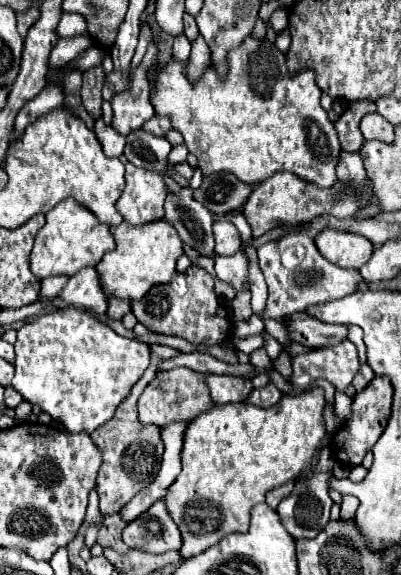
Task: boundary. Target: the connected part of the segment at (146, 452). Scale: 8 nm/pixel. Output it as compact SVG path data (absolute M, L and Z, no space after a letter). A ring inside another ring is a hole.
M154 344L150 348L150 364L144 374L132 388L132 394L120 404L120 410L116 410L116 418L112 418L112 422L106 422L104 426L100 426L100 430L94 430L90 436L94 440L94 444L100 448L102 456L104 456L104 464L98 472L98 496L100 496L100 512L102 516L108 514L116 514L130 498L134 498L142 488L146 488L158 474L160 464L162 464L162 452L164 452L164 444L162 444L162 434L158 426L144 426L138 420L138 398L142 394L142 390L155 378L162 360L175 357L180 354L180 350L174 350L170 346L162 346L162 344Z

